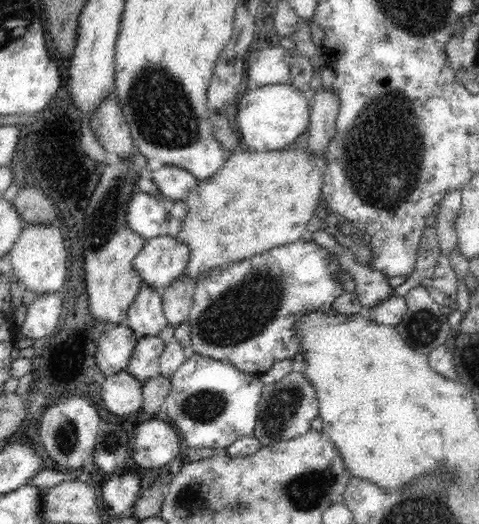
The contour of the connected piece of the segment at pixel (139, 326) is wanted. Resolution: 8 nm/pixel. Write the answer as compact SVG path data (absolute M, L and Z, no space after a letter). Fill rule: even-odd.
M142 285L127 311L127 325L138 338L158 336L167 326L162 307L162 292Z

